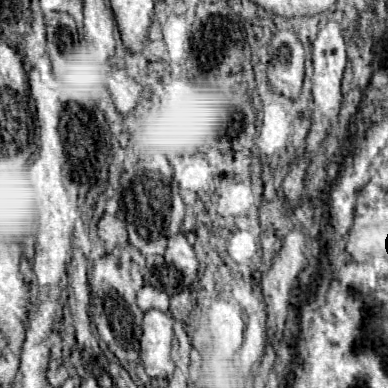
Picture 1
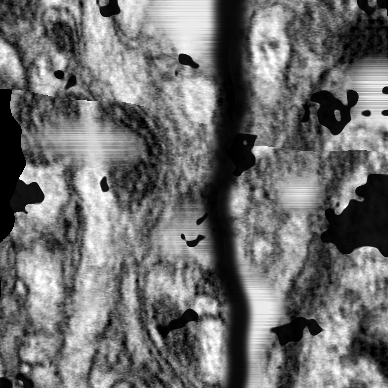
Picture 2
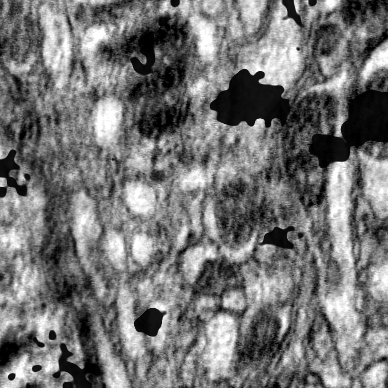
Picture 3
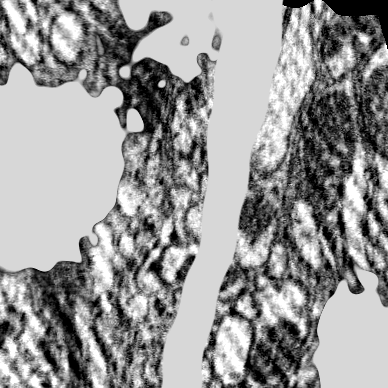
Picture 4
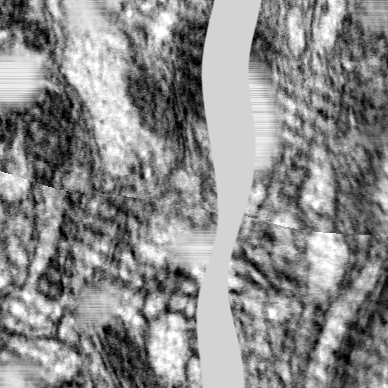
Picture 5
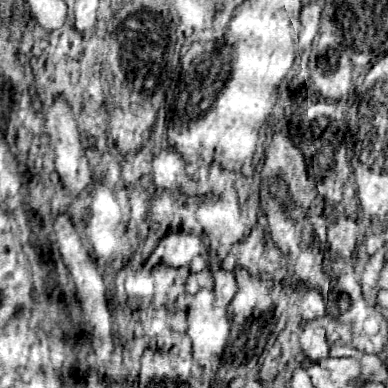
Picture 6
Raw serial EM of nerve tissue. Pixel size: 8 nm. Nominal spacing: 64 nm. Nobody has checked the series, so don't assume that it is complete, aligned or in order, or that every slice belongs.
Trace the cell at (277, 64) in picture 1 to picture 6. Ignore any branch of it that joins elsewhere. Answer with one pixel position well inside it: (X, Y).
(85, 1)

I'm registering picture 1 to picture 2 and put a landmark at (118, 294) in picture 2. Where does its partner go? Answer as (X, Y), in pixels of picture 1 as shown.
(70, 288)

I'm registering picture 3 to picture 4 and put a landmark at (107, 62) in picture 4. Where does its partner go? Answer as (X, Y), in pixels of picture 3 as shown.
(120, 65)

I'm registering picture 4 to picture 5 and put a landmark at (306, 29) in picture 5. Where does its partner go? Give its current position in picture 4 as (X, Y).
(46, 24)

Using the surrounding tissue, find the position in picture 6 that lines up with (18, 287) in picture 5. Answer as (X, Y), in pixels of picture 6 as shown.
(370, 306)

